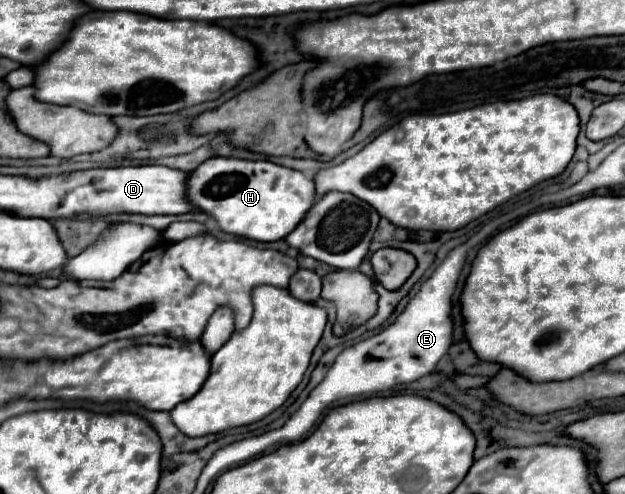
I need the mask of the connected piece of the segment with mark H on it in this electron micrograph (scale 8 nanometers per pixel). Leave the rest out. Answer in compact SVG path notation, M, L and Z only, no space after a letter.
M210 158L190 174L188 198L198 210L212 214L224 232L256 242L274 242L272 238L286 238L304 218L316 202L316 186L304 172L268 160Z

